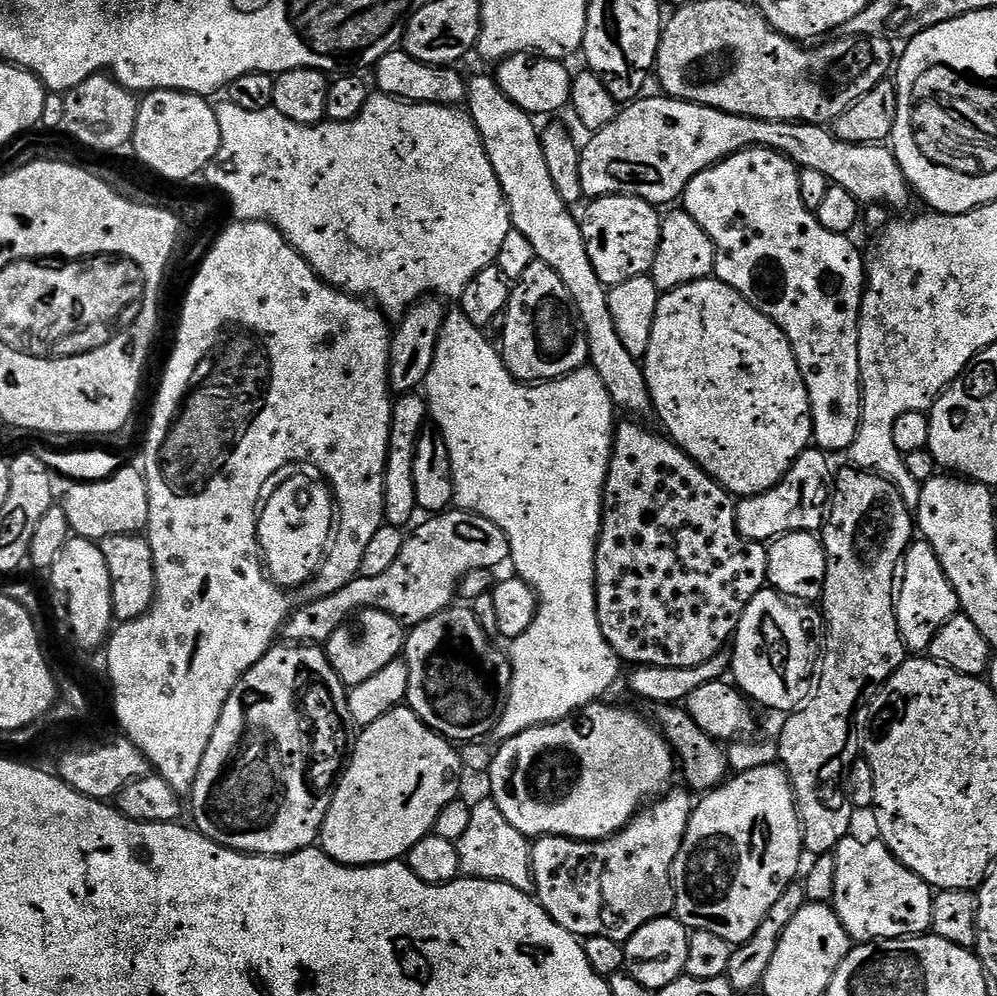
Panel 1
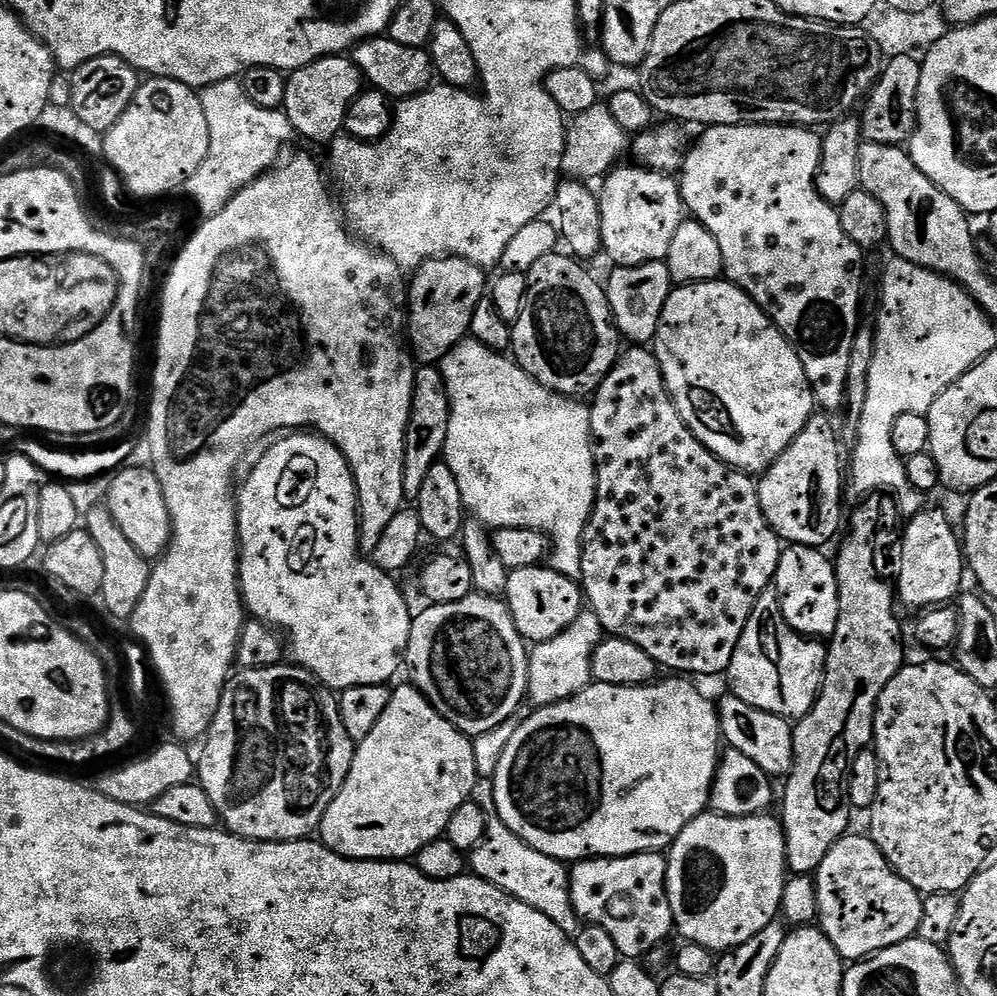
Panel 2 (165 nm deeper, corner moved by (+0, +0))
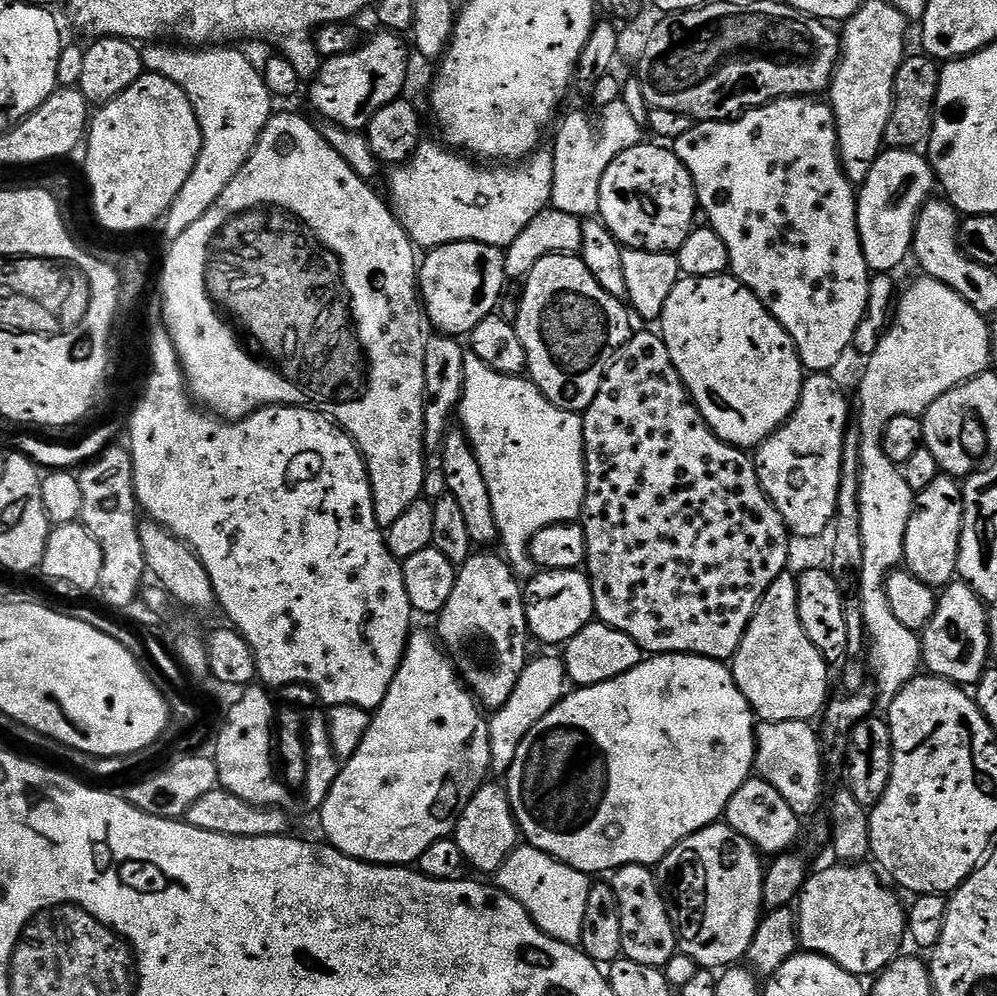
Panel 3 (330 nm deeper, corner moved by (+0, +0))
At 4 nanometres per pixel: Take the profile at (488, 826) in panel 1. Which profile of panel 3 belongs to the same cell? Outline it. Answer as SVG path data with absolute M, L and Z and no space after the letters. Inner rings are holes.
M524 842L513 850L506 862L502 862L502 866L494 874L494 884L518 901L547 936L558 942L579 945L582 938L582 918L586 915L586 898L593 886L589 873L574 870L558 862L550 854Z

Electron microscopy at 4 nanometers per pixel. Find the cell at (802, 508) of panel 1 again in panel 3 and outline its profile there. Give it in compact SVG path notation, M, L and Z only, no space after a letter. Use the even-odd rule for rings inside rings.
M831 374L809 375L802 386L802 394L798 398L798 406L790 414L788 421L786 421L775 434L769 436L759 448L755 449L754 463L756 465L756 473L760 479L760 484L764 488L764 493L772 499L772 505L778 510L778 514L782 514L784 524L788 527L788 531L792 536L818 535L826 526L832 524L836 518L836 503L839 498L840 476L843 466L844 431L846 429L846 418L848 416L848 400L844 397L844 392L845 389L835 381Z

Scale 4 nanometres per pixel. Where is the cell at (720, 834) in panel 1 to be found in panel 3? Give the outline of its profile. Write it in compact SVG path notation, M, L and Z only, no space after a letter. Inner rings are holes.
M717 822L698 830L686 838L670 854L661 860L654 875L664 893L664 903L668 906L668 917L676 932L679 951L684 952L704 970L724 970L736 966L748 955L748 948L760 925L764 908L762 882L765 865L760 864L761 853L742 834L733 830L727 822Z

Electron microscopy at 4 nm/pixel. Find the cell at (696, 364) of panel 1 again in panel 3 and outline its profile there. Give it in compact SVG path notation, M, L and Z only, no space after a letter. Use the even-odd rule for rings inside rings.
M725 274L723 276L684 276L681 278L674 286L674 290L670 290L670 298L666 298L666 306L662 310L658 321L658 332L659 335L664 337L666 350L674 362L674 366L678 370L689 396L696 403L696 408L702 414L702 418L719 440L724 440L736 448L755 450L788 421L790 414L798 406L798 398L802 394L802 386L806 379L806 369L804 363L800 361L796 344L790 338L788 331L768 313L766 306L759 298L735 276Z

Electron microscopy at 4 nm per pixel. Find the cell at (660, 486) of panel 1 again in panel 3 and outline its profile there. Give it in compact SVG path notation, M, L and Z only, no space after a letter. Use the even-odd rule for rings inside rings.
M633 331L624 347L617 352L616 359L609 364L594 402L582 413L586 498L578 522L583 526L586 538L586 571L590 586L594 590L595 619L634 638L634 642L638 642L638 646L648 654L670 656L677 652L728 662L735 657L760 599L764 597L766 590L770 590L770 582L774 582L774 578L778 578L778 574L787 569L790 533L782 514L778 514L778 510L772 505L772 499L764 493L753 457L745 449L719 440L712 433L670 358L664 337L655 331L652 332Z

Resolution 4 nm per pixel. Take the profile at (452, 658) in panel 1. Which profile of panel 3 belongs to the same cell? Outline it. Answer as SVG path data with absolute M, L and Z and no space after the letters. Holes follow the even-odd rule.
M492 550L473 551L468 561L459 565L454 594L450 594L450 602L438 613L436 622L435 635L468 691L485 709L500 709L530 660L524 590L507 559L495 556Z

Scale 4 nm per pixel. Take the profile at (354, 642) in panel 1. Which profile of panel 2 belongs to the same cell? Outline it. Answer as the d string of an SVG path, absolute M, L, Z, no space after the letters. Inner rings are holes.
M308 430L285 435L272 443L267 445L268 453L249 470L244 485L241 488L239 485L236 492L236 529L240 535L240 594L244 598L247 615L271 624L273 628L283 633L286 637L286 652L291 663L314 674L328 688L343 690L354 686L388 684L391 676L399 668L401 671L405 663L413 613L408 612L408 604L404 601L399 586L392 581L395 579L372 563L367 555L361 553L360 514L356 502L356 483L350 466L344 455L326 437L315 435Z

